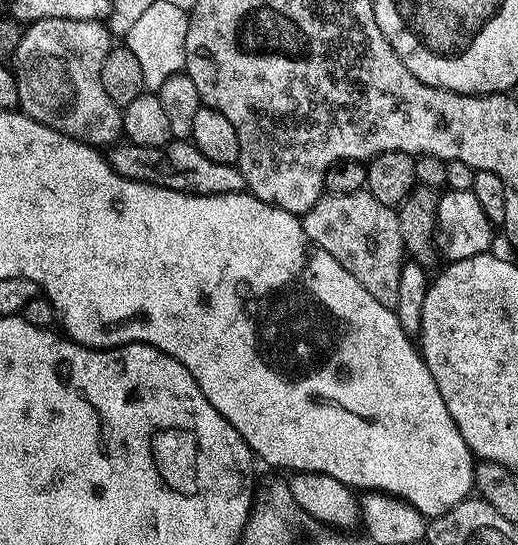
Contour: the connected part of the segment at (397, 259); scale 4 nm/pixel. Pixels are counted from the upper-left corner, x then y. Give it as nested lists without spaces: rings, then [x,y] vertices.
[[[326,192],[303,215],[301,226],[310,243],[335,256],[335,260],[339,260],[339,264],[343,264],[343,268],[347,268],[347,272],[351,272],[351,276],[355,276],[379,304],[390,308],[399,304],[399,272],[406,252],[403,236],[399,236],[399,220],[394,207],[379,204],[379,200],[367,192]]]

